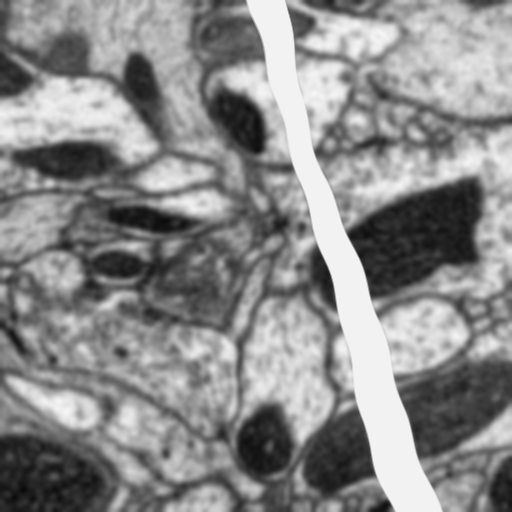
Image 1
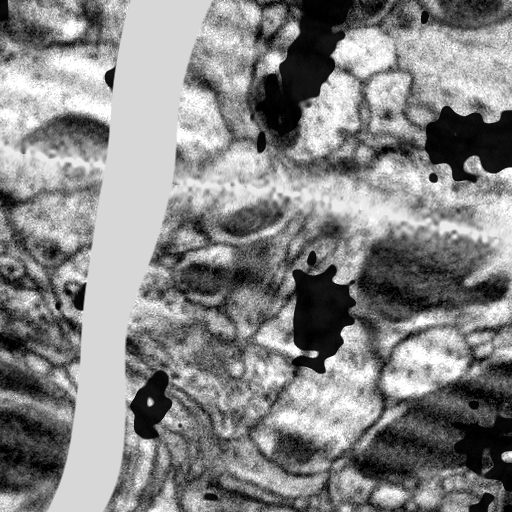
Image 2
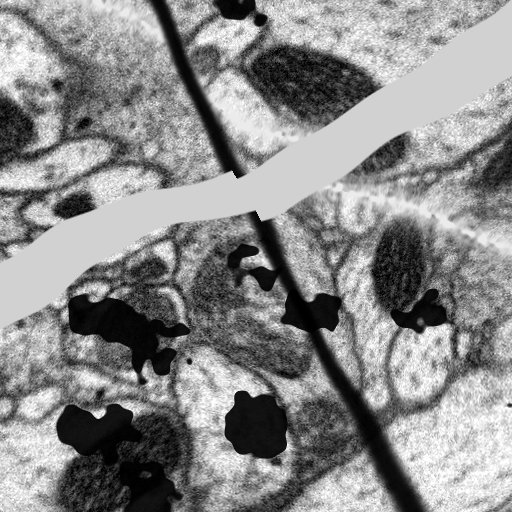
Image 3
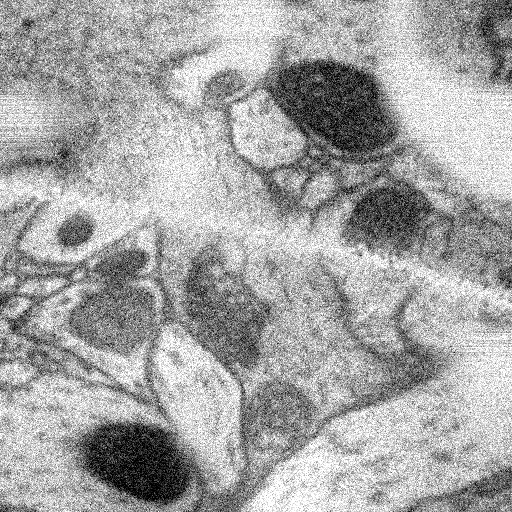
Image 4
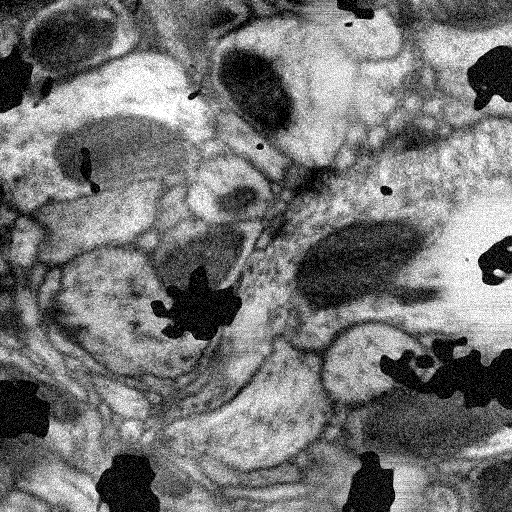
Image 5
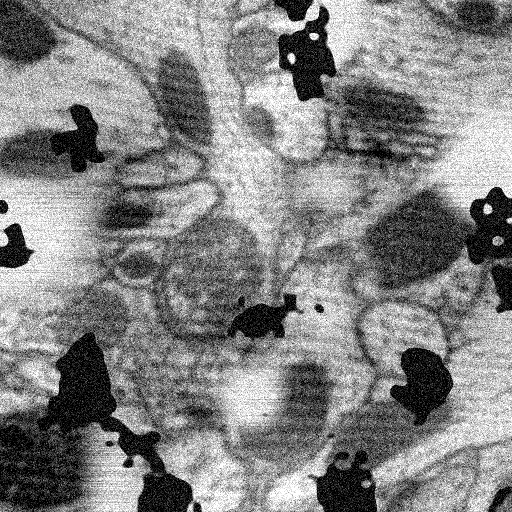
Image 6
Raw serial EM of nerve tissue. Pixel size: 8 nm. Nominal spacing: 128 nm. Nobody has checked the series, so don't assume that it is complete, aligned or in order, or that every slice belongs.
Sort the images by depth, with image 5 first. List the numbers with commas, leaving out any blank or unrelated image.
5, 2, 1, 6, 3, 4

